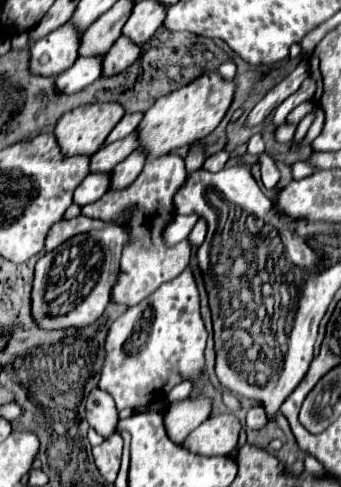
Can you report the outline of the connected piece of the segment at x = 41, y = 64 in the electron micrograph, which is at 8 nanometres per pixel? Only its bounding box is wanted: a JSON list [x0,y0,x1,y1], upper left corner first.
[30,23,82,75]

